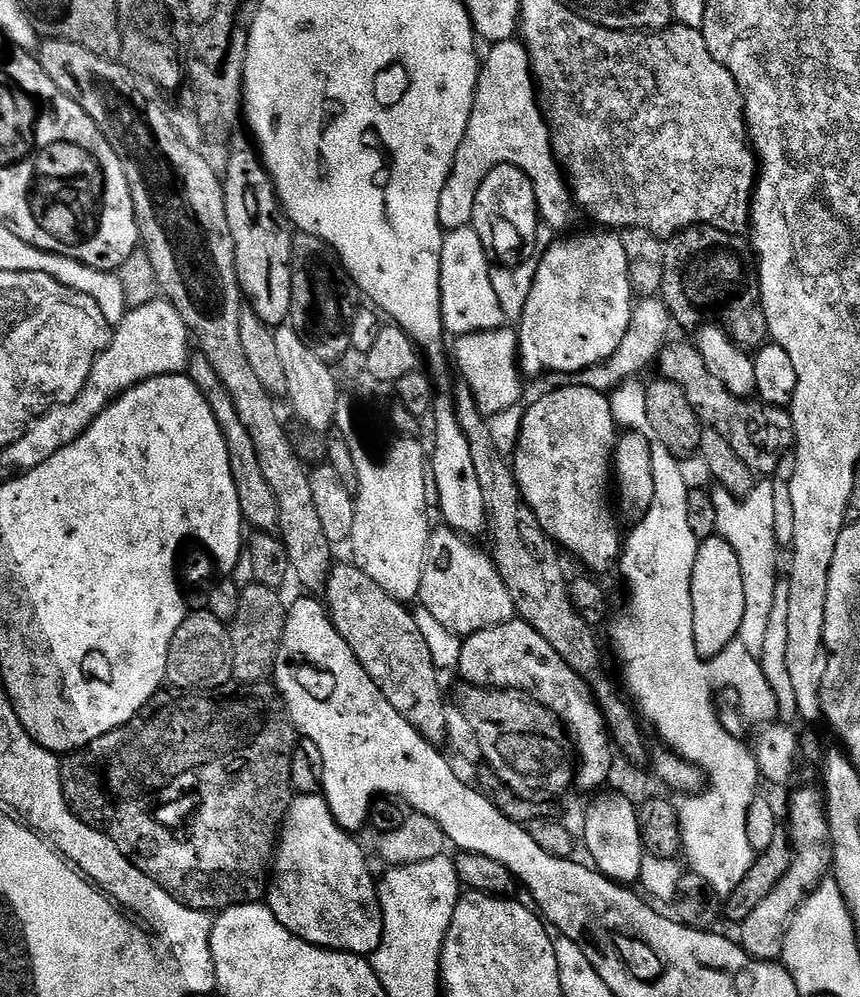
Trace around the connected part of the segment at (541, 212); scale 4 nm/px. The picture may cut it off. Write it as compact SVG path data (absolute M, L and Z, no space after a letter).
M516 38L502 40L487 50L488 57L483 57L480 81L476 84L470 122L455 154L455 166L439 199L439 224L448 232L469 227L477 192L489 169L508 164L522 169L530 178L539 219L543 223L545 220L552 228L568 228L572 219L578 216L576 200L568 187L562 165L552 151L552 134L538 99L528 52Z

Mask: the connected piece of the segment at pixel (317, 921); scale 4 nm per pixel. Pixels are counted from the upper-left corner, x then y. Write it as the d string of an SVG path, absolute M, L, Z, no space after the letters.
M297 795L280 830L266 903L278 922L298 938L368 958L383 942L384 918L377 877L372 877L356 839L332 817L323 795Z

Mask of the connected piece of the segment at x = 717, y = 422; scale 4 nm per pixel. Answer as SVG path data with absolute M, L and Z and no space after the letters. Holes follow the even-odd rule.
M691 343L665 344L658 357L660 376L669 380L673 386L684 389L688 393L688 402L700 418L701 423L719 433L731 442L742 462L746 462L757 476L771 477L775 475L780 464L780 451L790 448L790 414L787 409L770 406L758 400L752 400L750 406L742 408L742 398L729 391L728 387L712 374L706 362L700 357L700 351ZM763 428L762 445L758 443L758 434Z

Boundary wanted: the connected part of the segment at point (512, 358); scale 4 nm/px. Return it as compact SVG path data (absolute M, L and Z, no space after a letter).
M505 326L495 328L489 332L471 332L465 336L459 337L456 343L456 364L460 367L463 383L468 384L473 396L476 399L477 406L486 417L492 417L508 407L514 407L521 403L520 399L520 376L522 377L522 368L518 363L518 336L511 327Z

